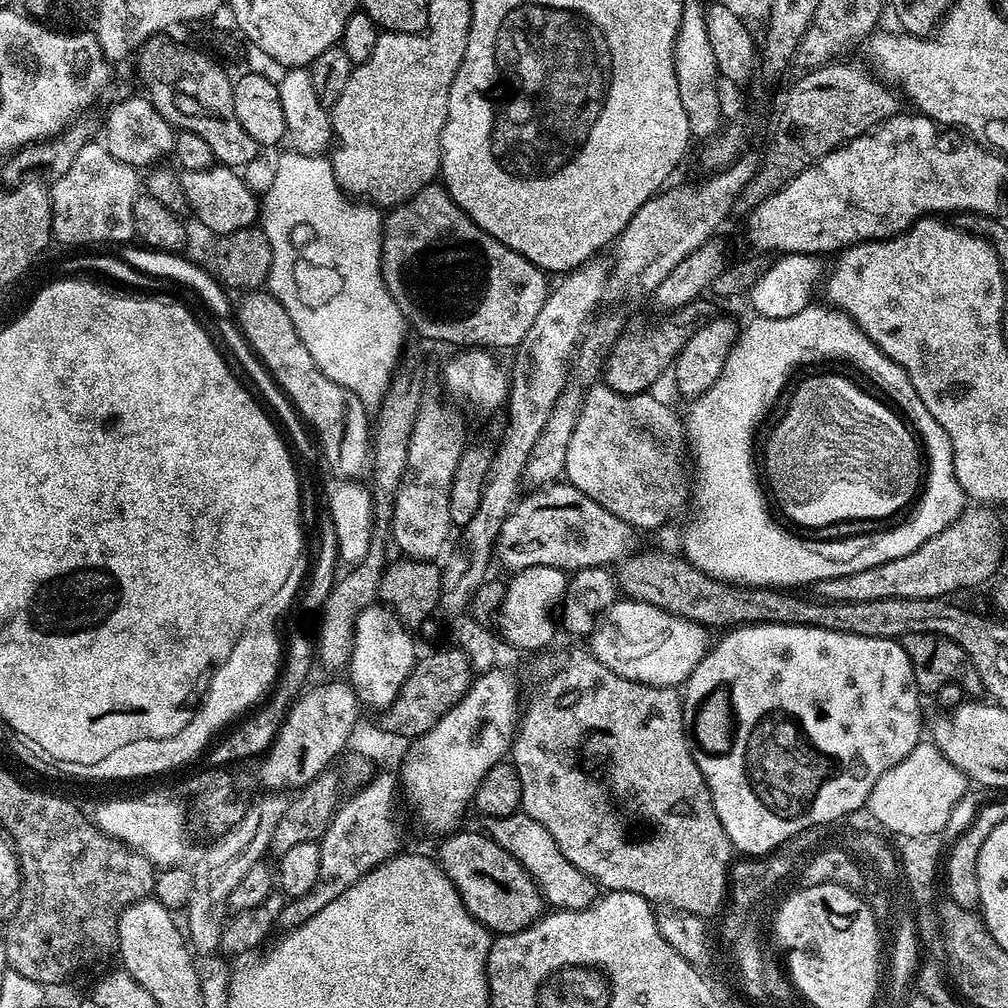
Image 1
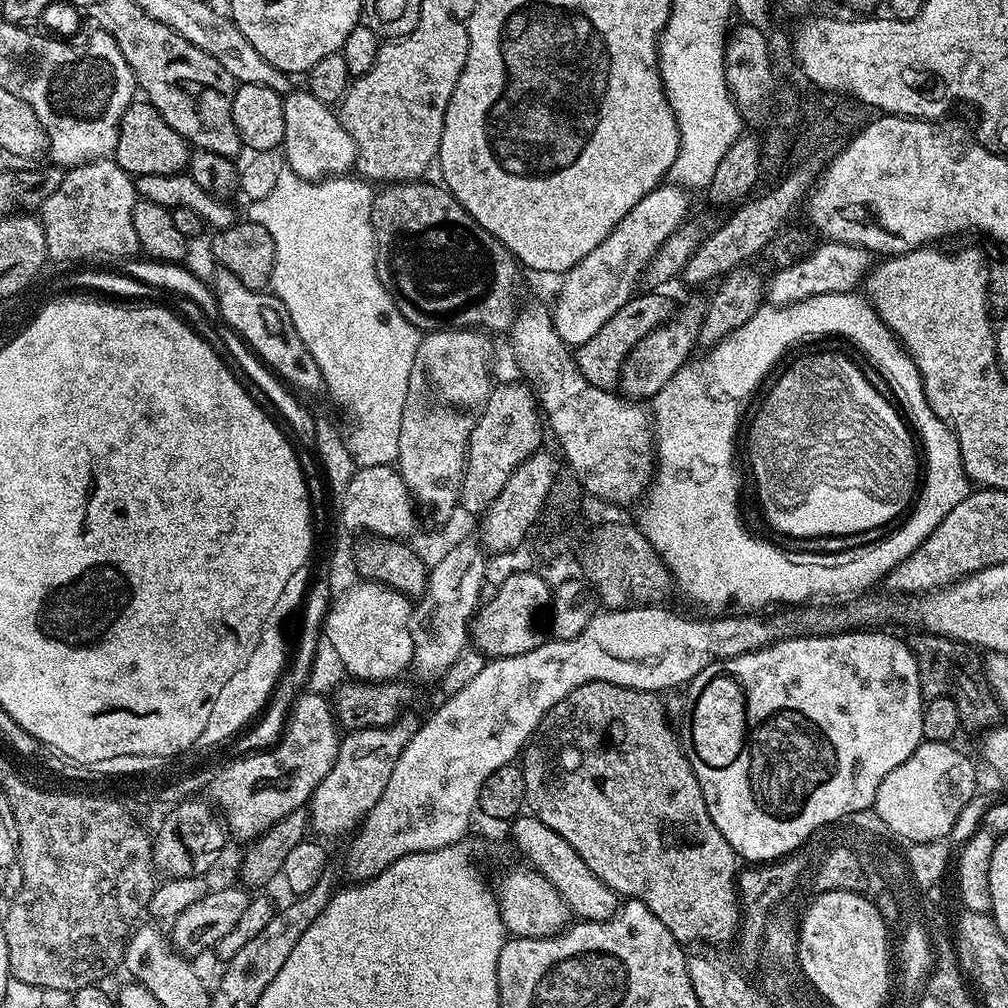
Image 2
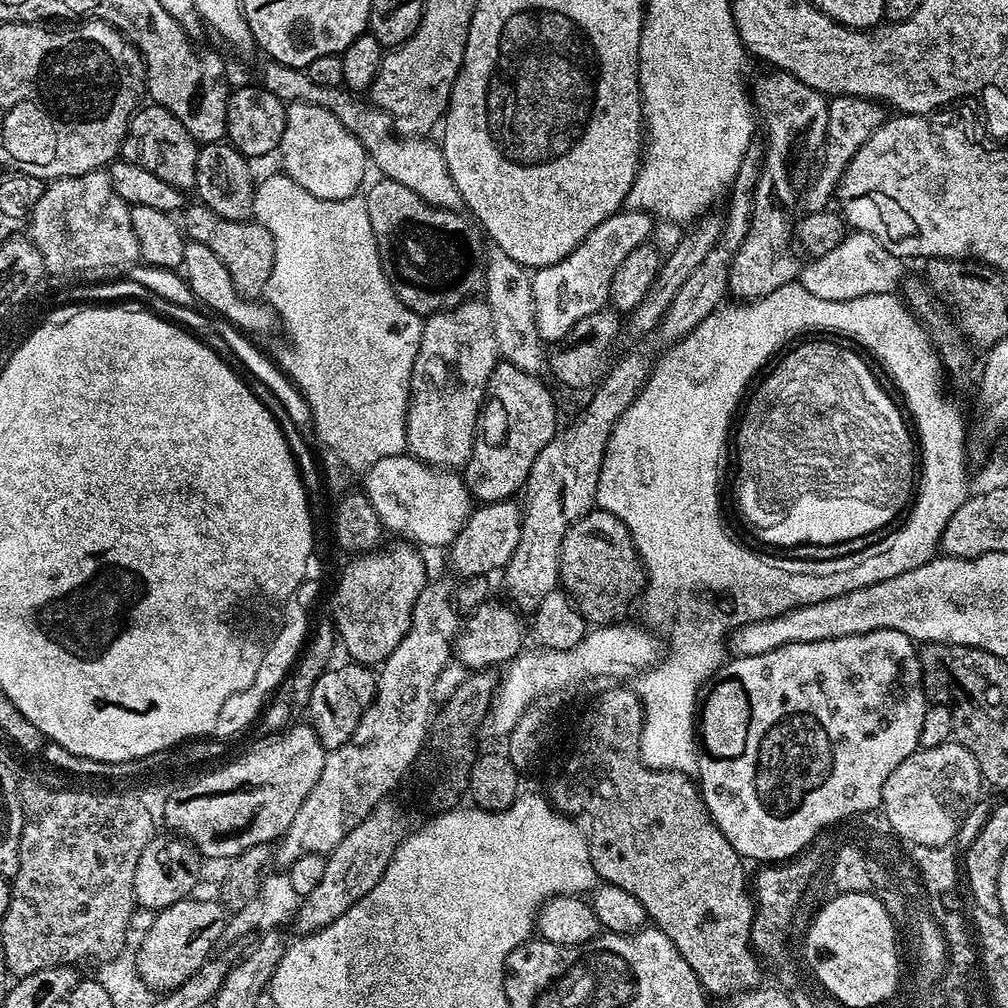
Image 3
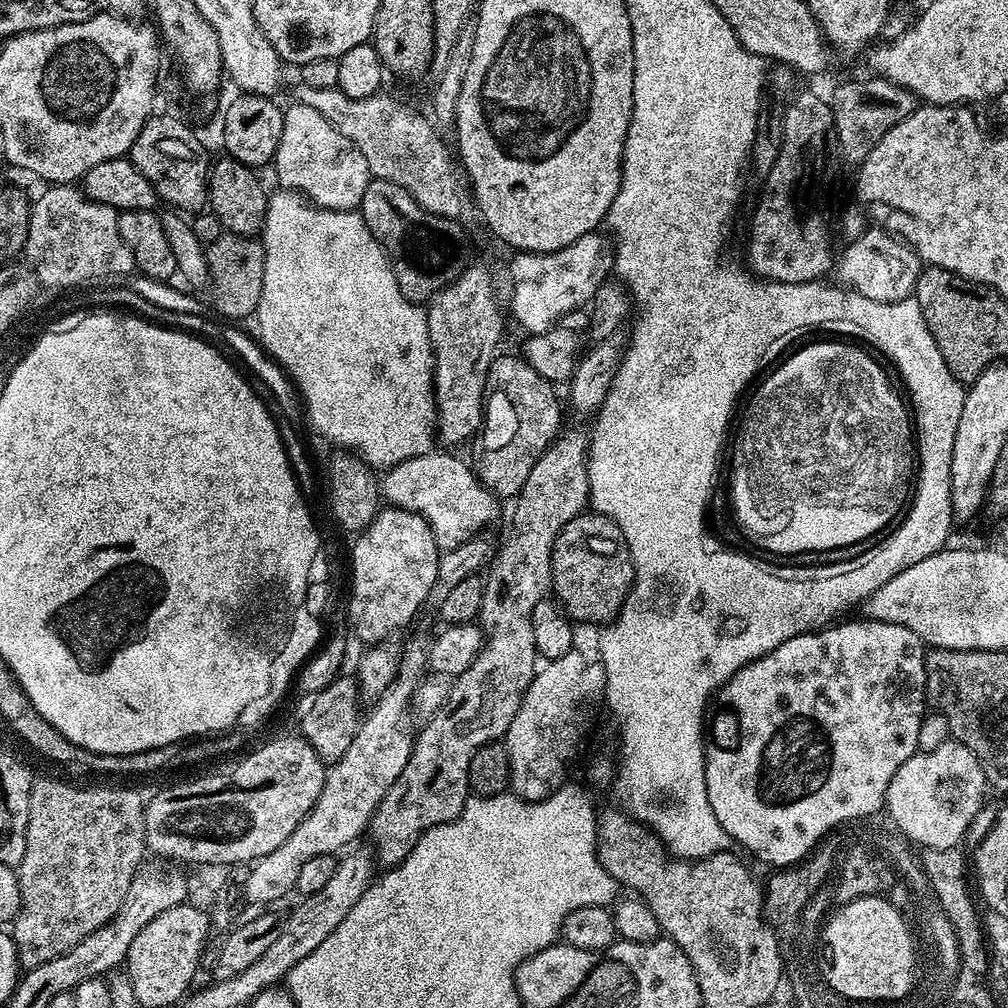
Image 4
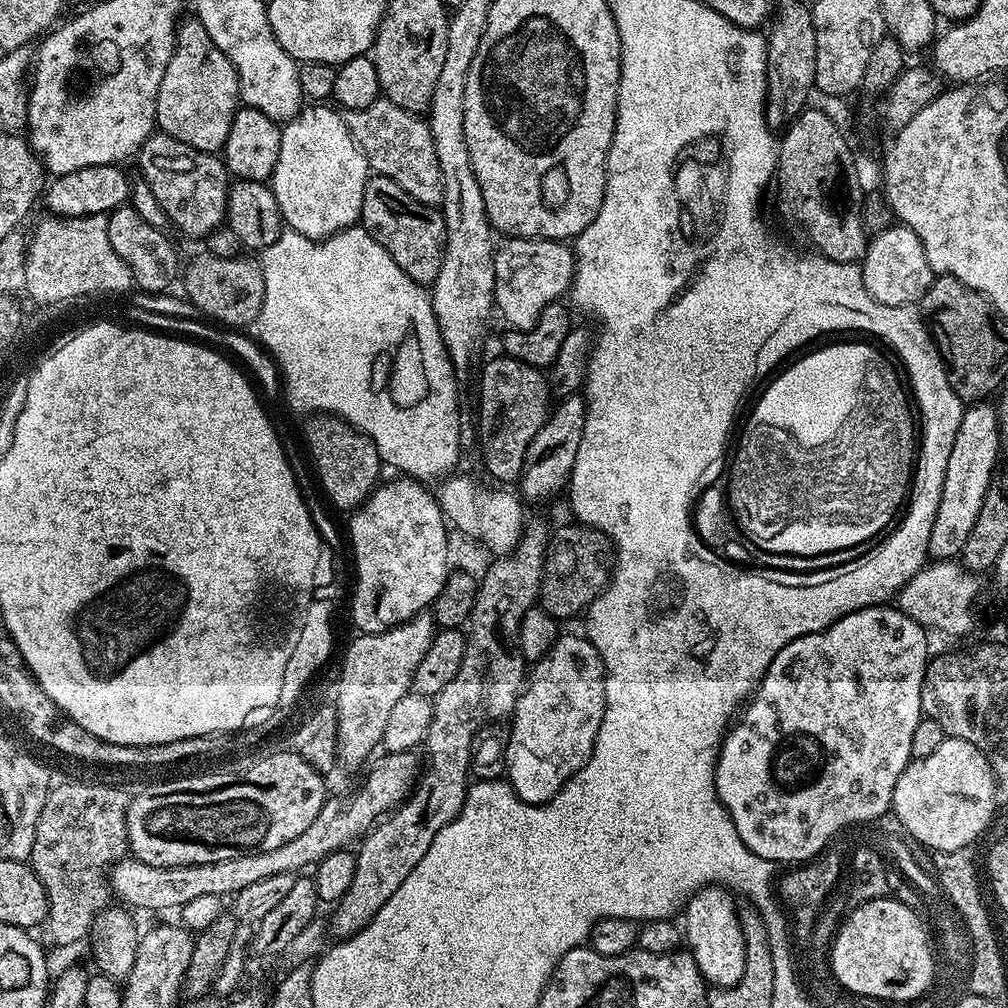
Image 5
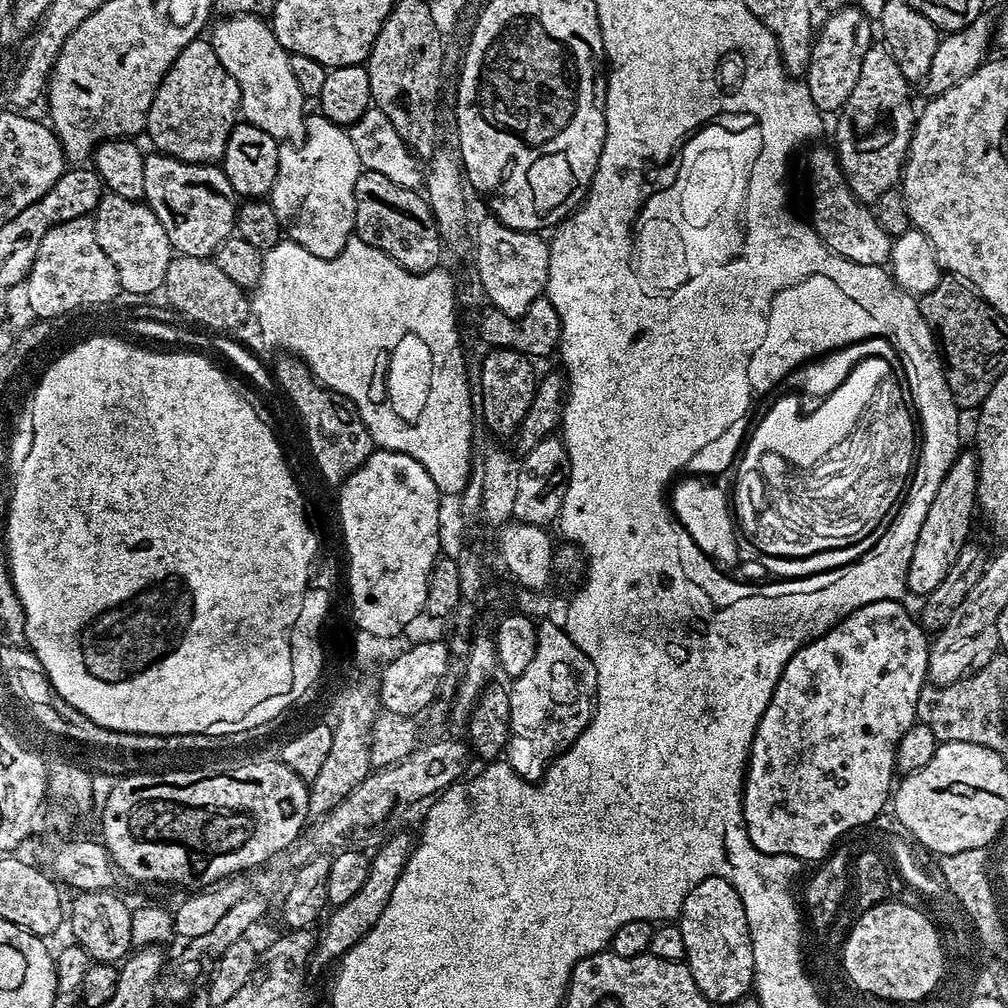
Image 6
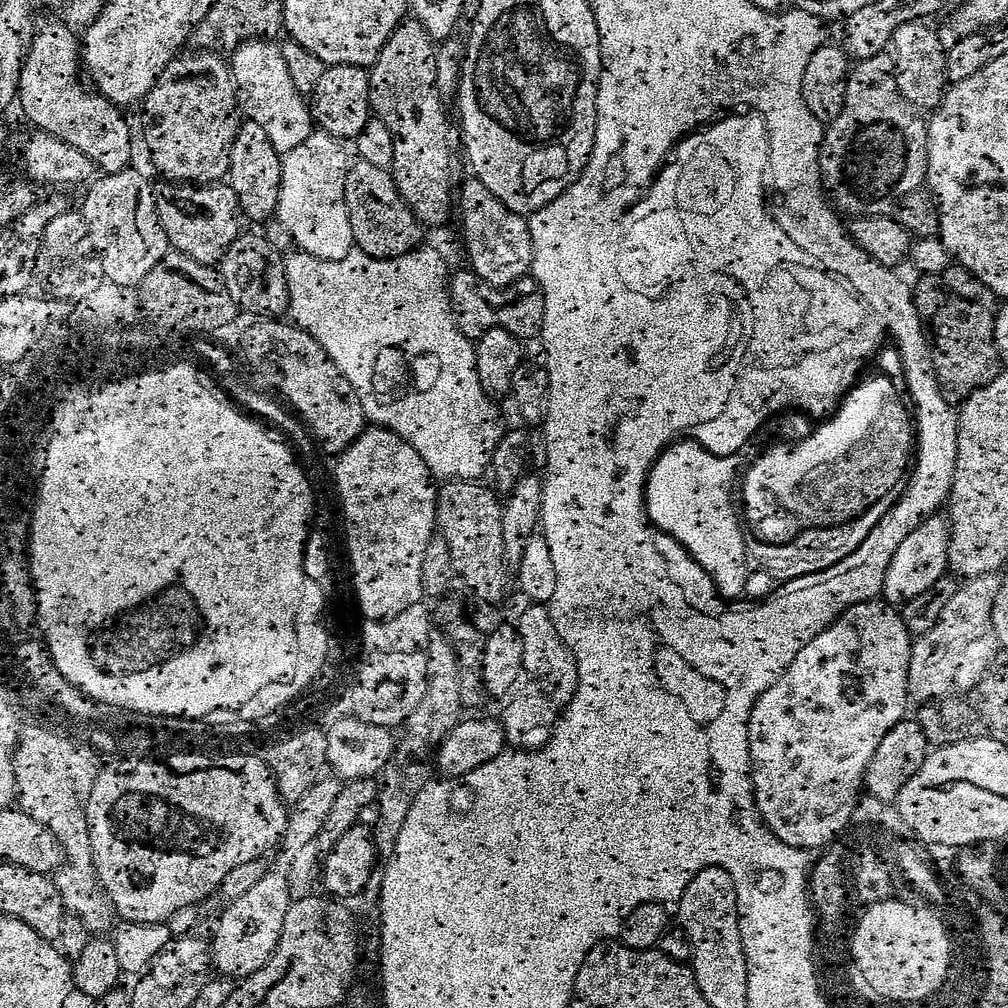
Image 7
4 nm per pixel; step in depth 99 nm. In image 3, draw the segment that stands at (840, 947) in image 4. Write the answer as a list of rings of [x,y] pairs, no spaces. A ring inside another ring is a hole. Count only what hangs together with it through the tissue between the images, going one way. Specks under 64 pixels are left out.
[[[841,892],[830,899],[833,900],[826,901],[816,917],[811,917],[807,934],[808,956],[812,956],[816,972],[824,976],[824,984],[828,984],[836,996],[844,996],[848,1004],[872,1004],[872,1000],[888,996],[896,980],[896,951],[892,941],[892,928],[888,928],[886,906],[883,900],[870,893]]]

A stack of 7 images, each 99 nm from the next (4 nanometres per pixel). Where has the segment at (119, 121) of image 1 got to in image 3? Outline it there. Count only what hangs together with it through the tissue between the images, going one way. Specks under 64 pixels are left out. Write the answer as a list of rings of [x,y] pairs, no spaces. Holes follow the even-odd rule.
[[[148,102],[148,105],[137,107],[128,124],[128,133],[120,143],[120,156],[125,160],[133,160],[142,170],[150,170],[150,174],[162,178],[162,182],[170,182],[170,186],[181,190],[192,190],[196,187],[196,154],[198,141],[194,139],[174,118],[170,110],[161,104]]]

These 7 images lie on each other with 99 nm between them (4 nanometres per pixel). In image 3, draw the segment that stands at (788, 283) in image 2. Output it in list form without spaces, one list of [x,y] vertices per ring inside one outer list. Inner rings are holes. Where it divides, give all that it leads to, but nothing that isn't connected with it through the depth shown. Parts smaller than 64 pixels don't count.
[[[853,231],[842,242],[842,246],[834,246],[830,254],[822,254],[822,258],[808,260],[800,269],[798,282],[814,298],[826,298],[830,302],[853,300],[859,296],[877,296],[883,292],[895,293],[896,287],[903,285],[905,261],[899,256],[890,254],[878,238],[865,232]]]

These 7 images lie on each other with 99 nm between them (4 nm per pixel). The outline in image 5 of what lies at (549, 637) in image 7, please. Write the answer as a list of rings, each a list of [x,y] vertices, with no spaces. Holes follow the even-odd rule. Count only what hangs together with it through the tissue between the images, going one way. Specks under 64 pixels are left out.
[[[561,635],[545,656],[531,665],[516,710],[510,717],[508,749],[503,763],[506,765],[506,780],[516,791],[519,800],[528,804],[545,804],[562,790],[562,786],[590,758],[594,742],[598,738],[598,726],[606,714],[606,673],[600,652],[583,635]]]

